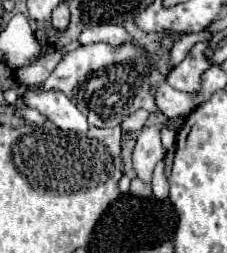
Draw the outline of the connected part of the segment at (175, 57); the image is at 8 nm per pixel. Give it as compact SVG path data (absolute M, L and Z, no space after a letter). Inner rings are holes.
M202 32L202 34L186 34L186 36L182 36L182 38L172 46L172 50L170 50L170 64L172 64L172 66L180 64L180 62L186 58L188 50L190 50L198 40L208 40L208 38L210 38L208 32Z

